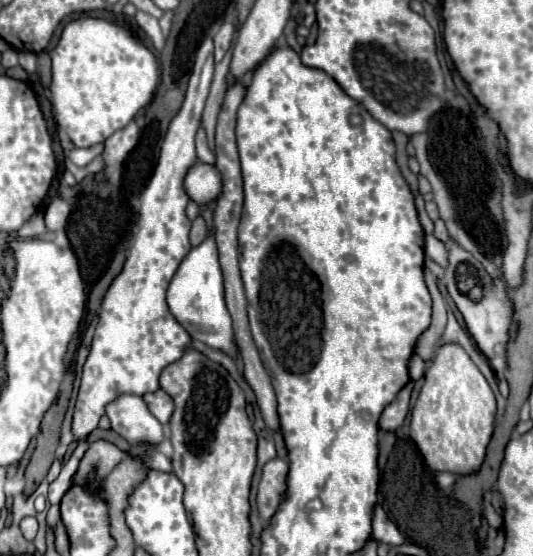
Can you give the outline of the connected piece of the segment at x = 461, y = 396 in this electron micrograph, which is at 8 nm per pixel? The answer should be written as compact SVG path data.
M445 343L427 363L425 383L411 411L411 439L417 443L429 469L461 475L471 473L479 469L485 459L485 449L493 433L495 411L495 395L477 365L469 359L461 345Z

